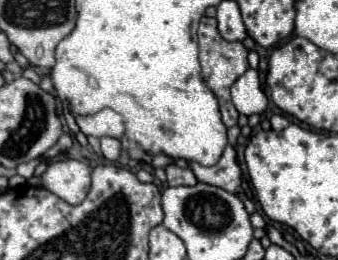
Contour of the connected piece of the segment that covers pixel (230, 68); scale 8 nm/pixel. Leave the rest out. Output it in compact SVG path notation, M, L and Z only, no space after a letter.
M203 17L201 23L199 23L199 61L201 61L201 75L207 83L207 87L215 93L217 101L219 101L219 111L221 111L221 119L223 119L223 125L225 127L233 127L237 123L237 109L233 107L233 101L231 101L231 85L235 83L237 77L241 77L249 63L247 63L247 49L241 41L223 41L223 37L219 37L219 29L217 29L217 19L215 17Z

